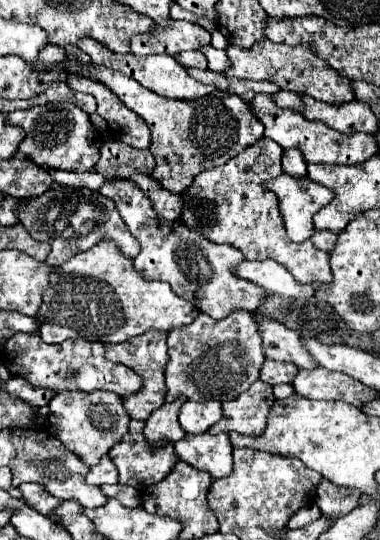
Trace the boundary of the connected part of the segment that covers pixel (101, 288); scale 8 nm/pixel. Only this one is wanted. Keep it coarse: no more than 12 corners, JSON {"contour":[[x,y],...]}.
{"contour":[[103,240],[51,268],[47,344],[113,344],[199,314]]}

